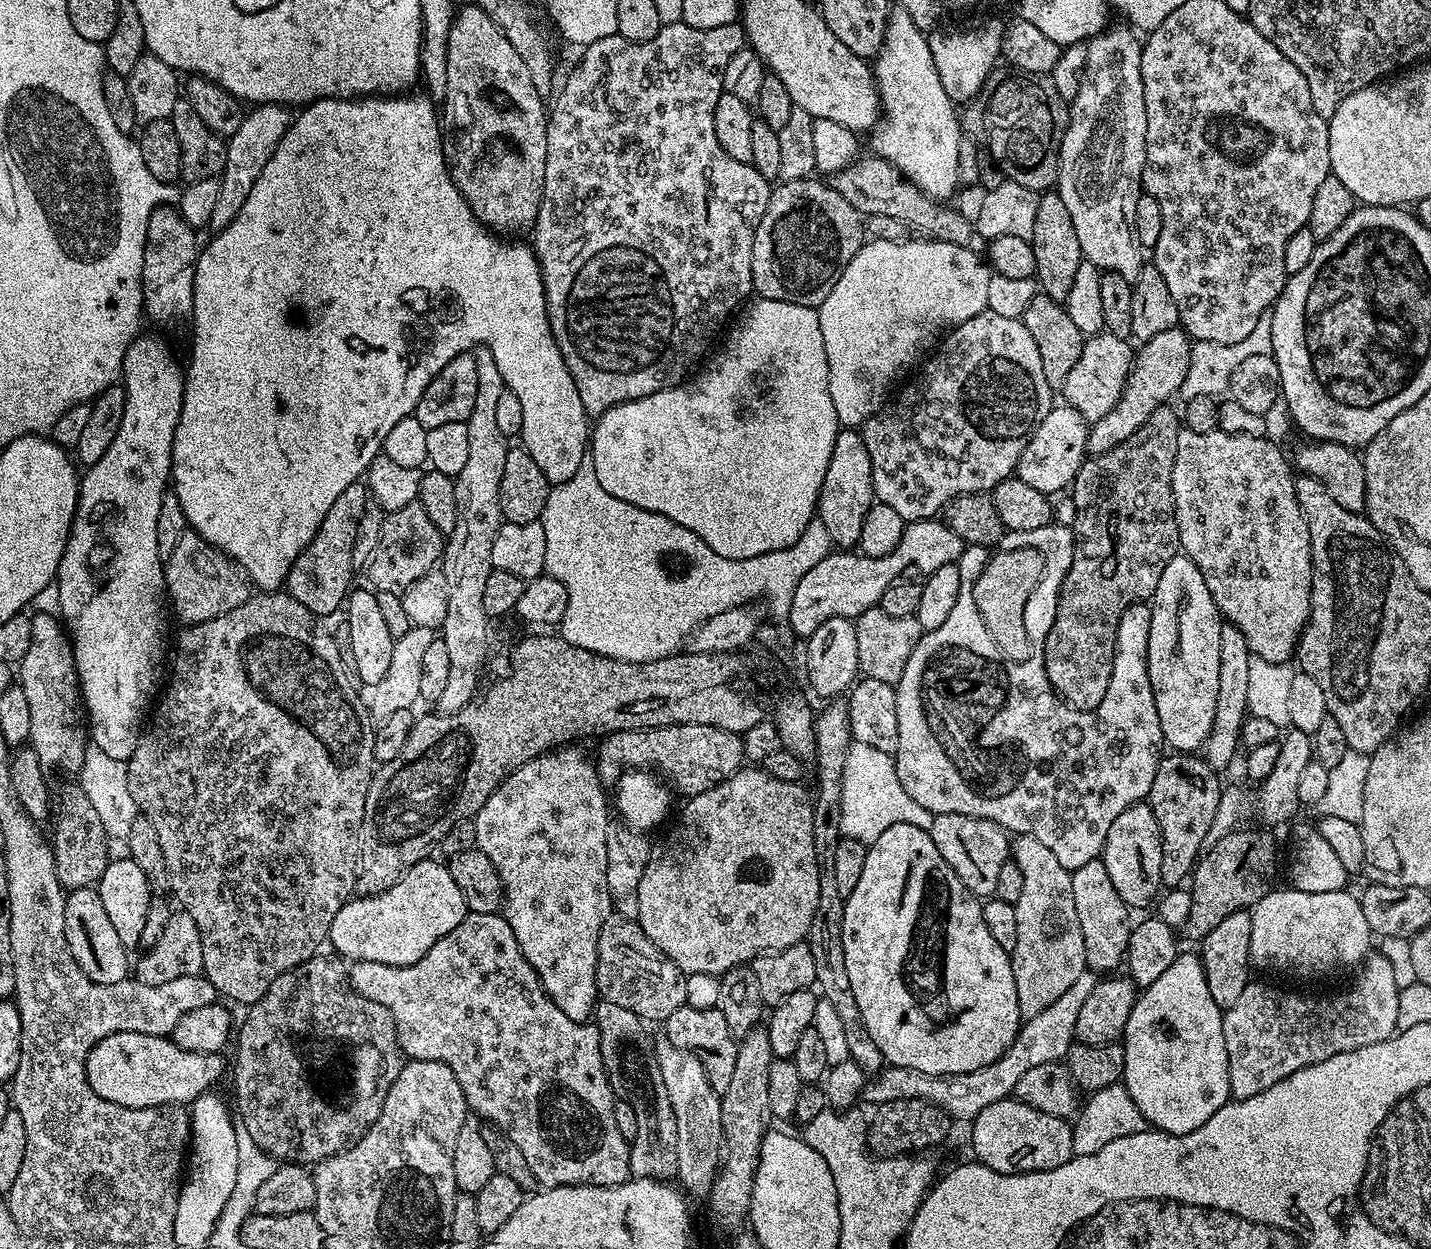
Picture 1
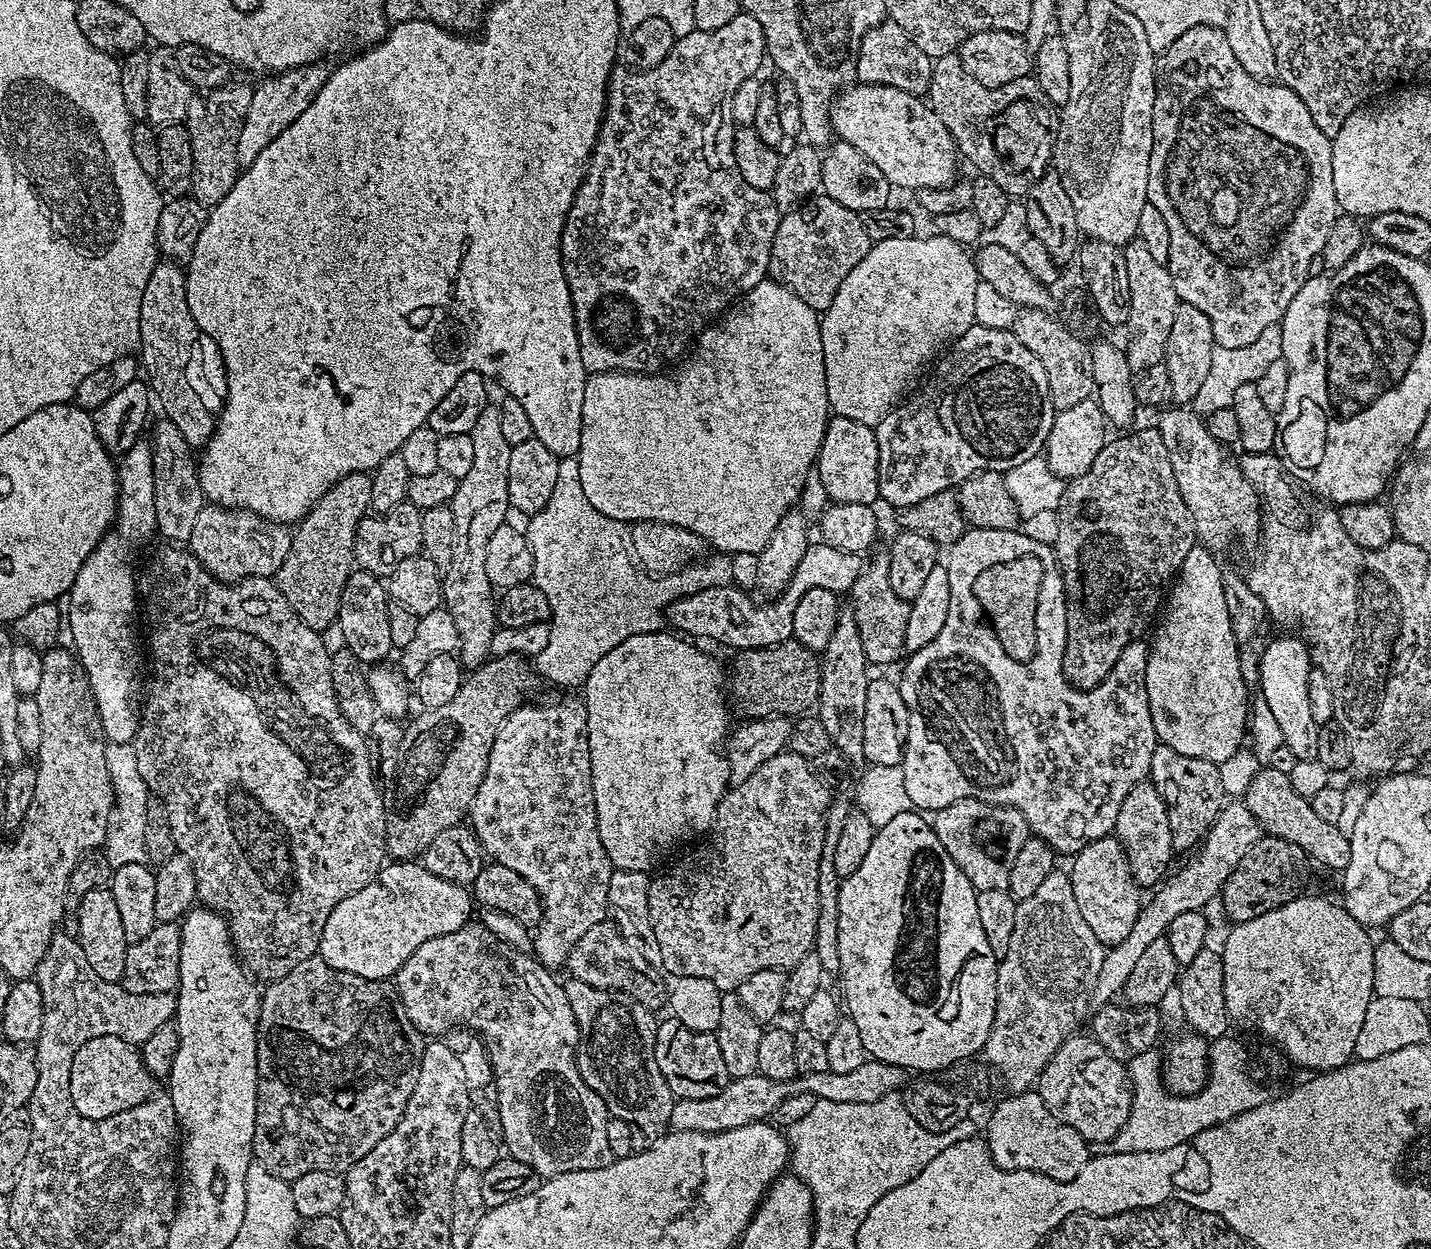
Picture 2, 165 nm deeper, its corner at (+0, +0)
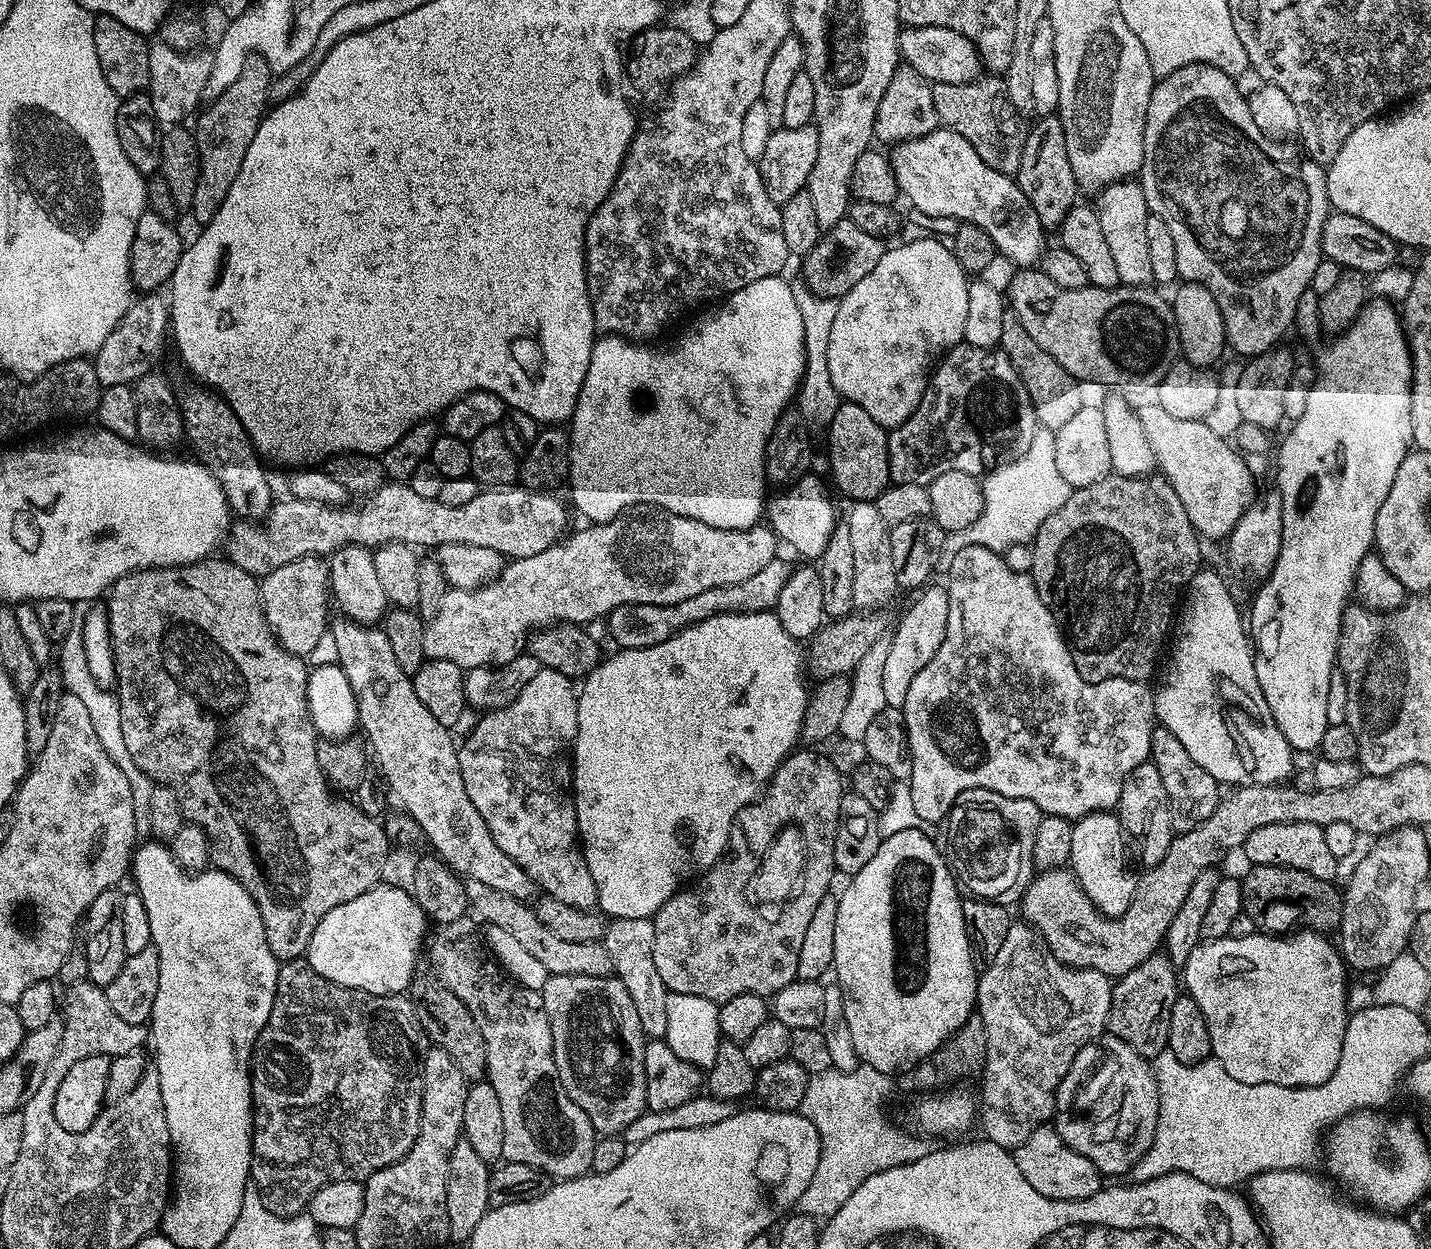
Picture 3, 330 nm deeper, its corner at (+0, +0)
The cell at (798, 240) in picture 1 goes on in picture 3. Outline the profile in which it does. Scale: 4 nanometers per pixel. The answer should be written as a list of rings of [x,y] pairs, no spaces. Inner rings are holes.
[[[845,218],[827,229],[814,248],[803,257],[803,283],[815,295],[839,298],[858,286],[858,282],[862,282],[862,278],[866,278],[866,274],[878,266],[878,258],[882,258],[884,251],[886,244],[881,237],[866,234],[866,230],[854,226],[852,220]]]

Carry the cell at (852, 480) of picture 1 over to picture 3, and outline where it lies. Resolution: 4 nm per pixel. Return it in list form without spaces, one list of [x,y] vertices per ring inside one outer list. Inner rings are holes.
[[[841,403],[840,409],[834,416],[834,420],[826,431],[826,441],[828,440],[828,464],[832,467],[832,480],[840,487],[840,492],[844,496],[849,496],[849,501],[857,500],[875,501],[885,488],[890,484],[890,462],[888,461],[888,432],[862,410],[862,406]]]

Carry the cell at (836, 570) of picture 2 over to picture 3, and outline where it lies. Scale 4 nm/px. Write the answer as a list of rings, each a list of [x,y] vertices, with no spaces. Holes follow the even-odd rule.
[[[777,558],[767,566],[762,566],[762,570],[746,578],[746,582],[738,582],[734,586],[714,586],[714,590],[702,590],[702,594],[694,594],[694,598],[686,598],[686,602],[674,602],[670,606],[653,604],[618,606],[606,617],[608,632],[612,635],[617,649],[645,648],[658,646],[658,642],[666,642],[666,638],[723,612],[767,612],[775,609],[778,594],[782,594],[782,586],[790,571],[789,565],[784,565],[782,560]]]

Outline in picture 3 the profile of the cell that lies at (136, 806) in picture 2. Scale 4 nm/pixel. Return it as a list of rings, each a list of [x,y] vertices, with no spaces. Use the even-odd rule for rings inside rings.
[[[79,626],[72,628],[70,634],[66,634],[66,638],[59,641],[58,660],[59,656],[58,669],[64,679],[65,693],[78,698],[86,706],[86,711],[90,714],[90,723],[94,725],[94,731],[98,733],[98,742],[102,742],[106,754],[110,754],[110,758],[118,766],[118,770],[122,770],[122,774],[126,774],[126,782],[130,782],[130,794],[134,794],[134,826],[137,837],[151,837],[150,794],[154,787],[153,781],[149,780],[145,772],[138,770],[134,758],[130,758],[130,750],[126,750],[126,742],[122,738],[120,701],[113,691],[108,692],[110,690],[100,684],[94,678],[94,674],[90,674],[90,665],[86,663],[86,646],[82,646],[82,630]]]

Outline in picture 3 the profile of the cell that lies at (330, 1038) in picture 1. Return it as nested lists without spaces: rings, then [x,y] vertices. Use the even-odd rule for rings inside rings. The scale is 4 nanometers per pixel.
[[[307,959],[285,960],[278,970],[278,986],[274,990],[274,1006],[270,1010],[270,1018],[266,1022],[266,1026],[258,1034],[256,1044],[252,1047],[252,1059],[250,1061],[250,1075],[252,1078],[252,1170],[250,1173],[251,1183],[256,1185],[260,1191],[261,1201],[276,1216],[299,1216],[307,1209],[310,1198],[318,1190],[322,1190],[322,1186],[326,1186],[330,1182],[342,1182],[343,1180],[359,1180],[361,1182],[367,1180],[370,1174],[374,1174],[378,1170],[382,1170],[386,1166],[396,1164],[402,1159],[406,1153],[414,1146],[414,1142],[420,1133],[420,1119],[422,1118],[422,1090],[424,1089],[424,1054],[426,1051],[426,1037],[422,1026],[416,1017],[416,1011],[412,1005],[411,999],[407,995],[397,994],[394,996],[383,996],[382,994],[370,994],[362,990],[354,990],[346,986],[338,986],[338,982],[330,982],[330,978],[322,978],[322,974],[318,974],[313,970],[307,962]]]

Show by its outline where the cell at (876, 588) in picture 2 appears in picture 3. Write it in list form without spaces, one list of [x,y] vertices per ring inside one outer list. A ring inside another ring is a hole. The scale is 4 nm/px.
[[[857,500],[851,505],[846,523],[850,530],[852,552],[854,554],[854,609],[862,612],[874,612],[883,609],[883,604],[892,600],[892,595],[898,592],[898,585],[894,578],[894,554],[890,550],[891,527],[882,519],[878,506],[870,500]]]

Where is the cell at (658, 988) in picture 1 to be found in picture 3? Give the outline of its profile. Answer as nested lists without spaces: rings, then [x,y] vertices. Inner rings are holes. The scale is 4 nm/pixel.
[[[470,879],[465,881],[469,907],[473,913],[487,925],[509,930],[518,944],[522,946],[529,959],[541,962],[549,975],[582,974],[584,977],[606,977],[613,975],[613,959],[605,950],[601,941],[596,942],[564,942],[542,926],[537,918],[535,909],[525,901],[511,898],[500,890],[491,889],[482,882]],[[483,919],[483,920],[482,920]]]

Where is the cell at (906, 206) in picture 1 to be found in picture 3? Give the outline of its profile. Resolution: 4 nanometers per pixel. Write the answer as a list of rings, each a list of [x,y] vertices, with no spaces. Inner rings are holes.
[[[1020,270],[1006,291],[1010,311],[1026,326],[1026,334],[1058,362],[1069,374],[1081,382],[1093,380],[1096,384],[1117,384],[1120,390],[1126,388],[1155,389],[1162,383],[1172,364],[1180,356],[1178,326],[1172,313],[1172,305],[1163,300],[1152,286],[1117,286],[1115,288],[1079,288],[1070,290],[1058,286],[1039,270]]]

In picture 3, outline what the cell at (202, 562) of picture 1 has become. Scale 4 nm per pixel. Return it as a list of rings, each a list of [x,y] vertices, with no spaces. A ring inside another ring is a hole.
[[[385,482],[376,491],[361,495],[357,500],[360,500],[357,504],[348,502],[343,506],[333,506],[322,502],[284,498],[281,504],[280,501],[273,503],[266,517],[268,525],[265,528],[260,522],[236,522],[240,524],[233,523],[229,527],[226,559],[257,578],[262,578],[278,570],[278,566],[289,564],[303,556],[331,557],[333,552],[348,544],[361,544],[363,548],[373,550],[382,544],[410,544],[417,550],[435,550],[443,544],[462,542],[466,546],[486,546],[486,550],[498,550],[498,554],[508,560],[517,560],[542,554],[542,550],[557,543],[568,522],[569,512],[566,504],[564,509],[563,502],[551,491],[535,492],[519,483],[508,484],[504,488],[485,487],[471,502],[462,506],[442,506],[438,499],[422,498],[422,494],[414,494],[414,490],[410,490],[407,482]]]

